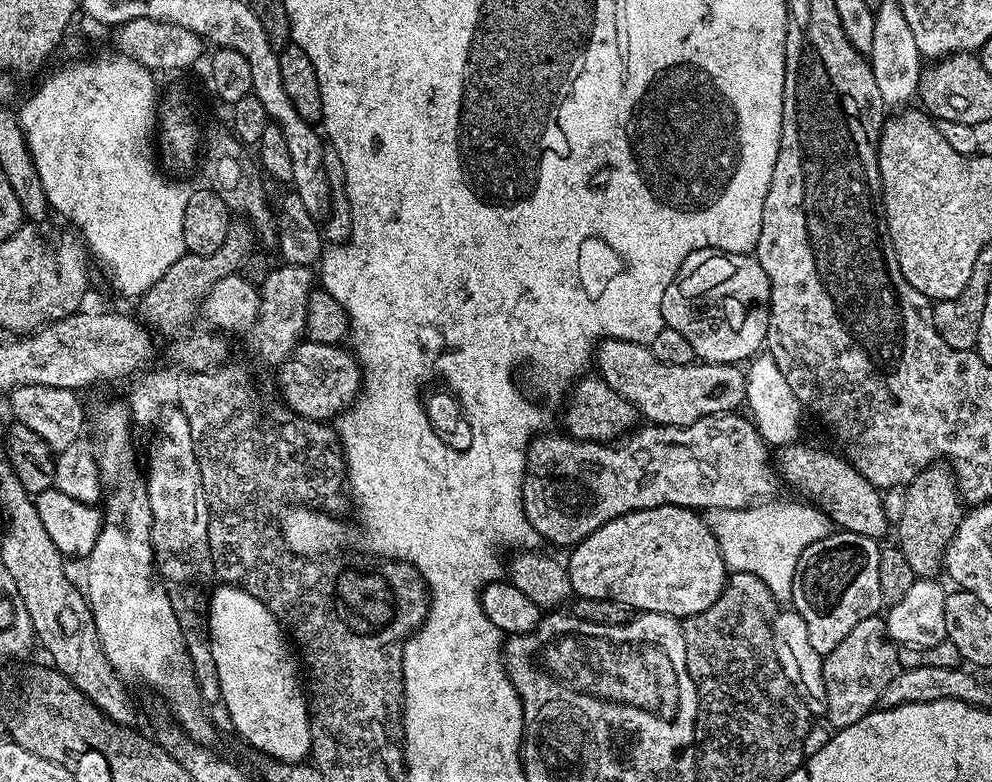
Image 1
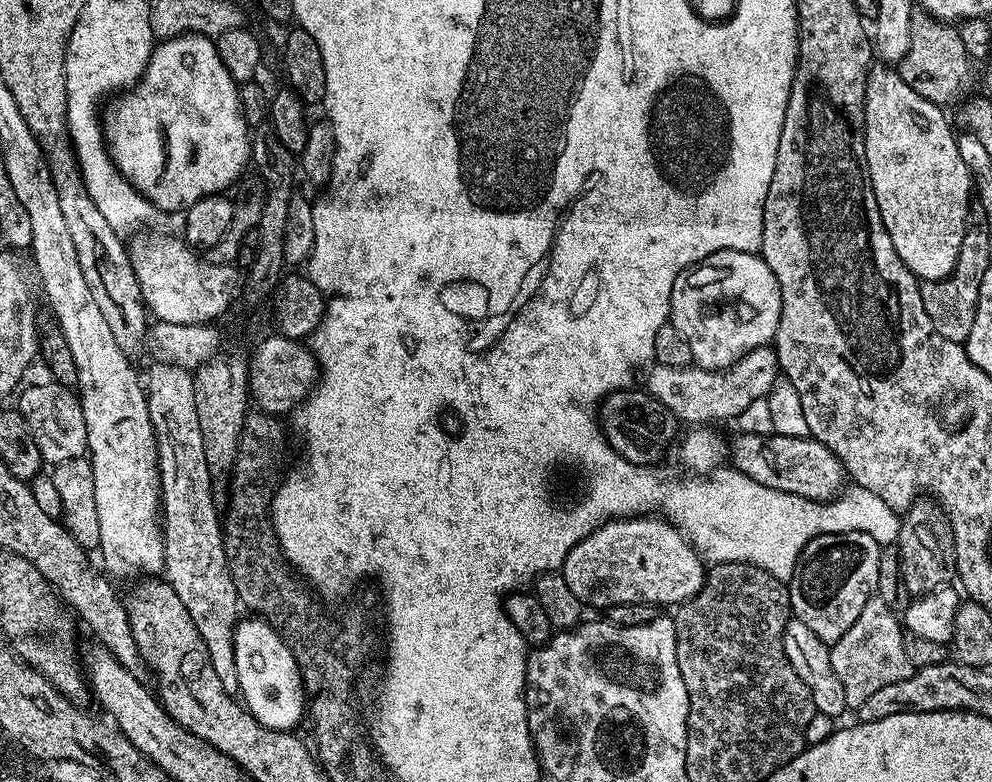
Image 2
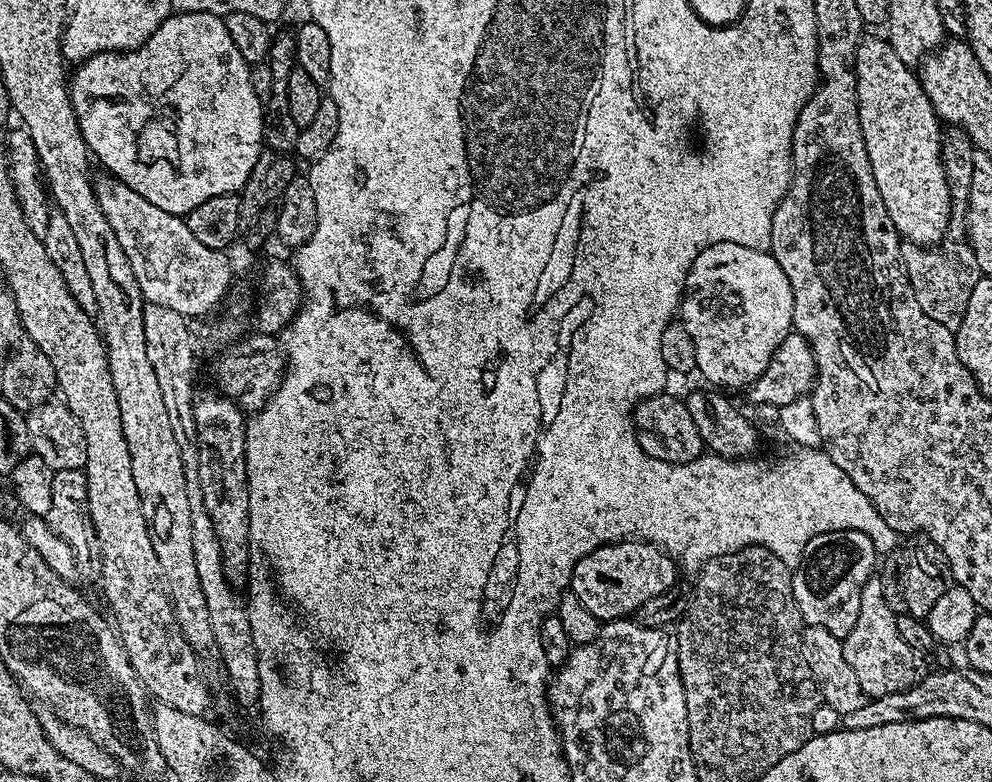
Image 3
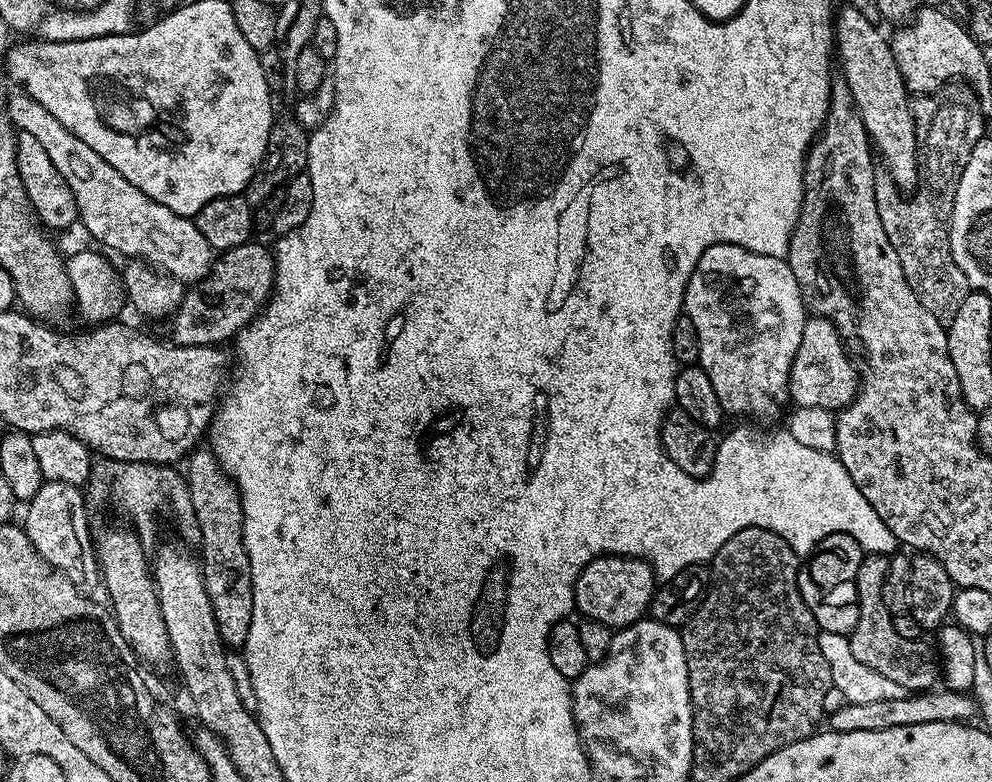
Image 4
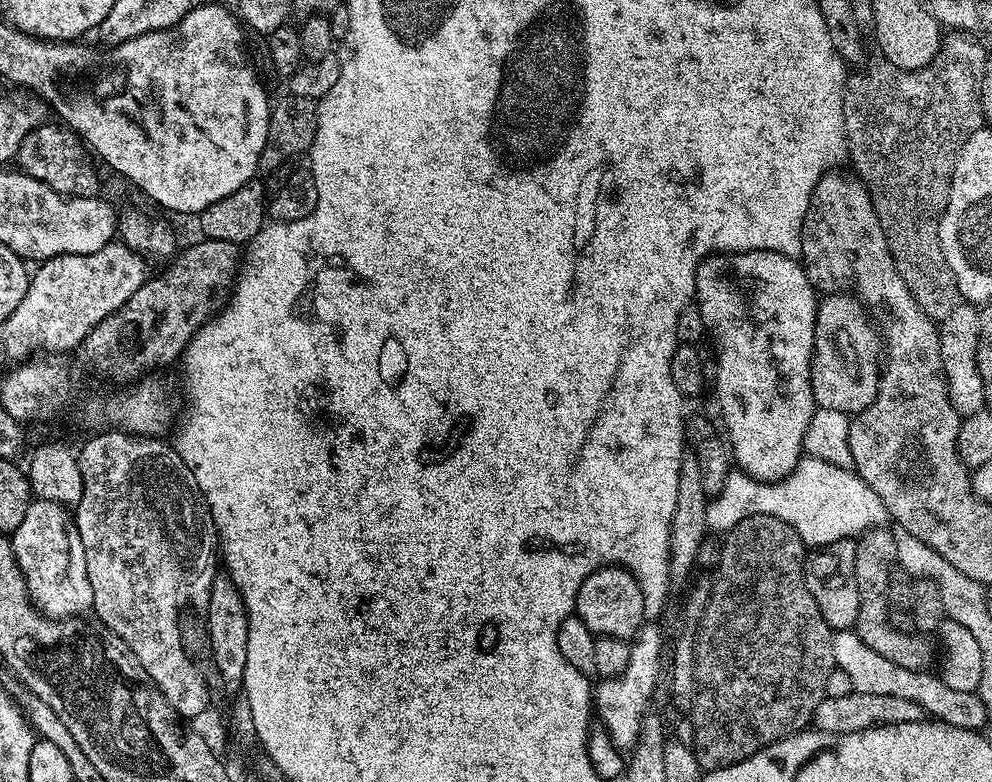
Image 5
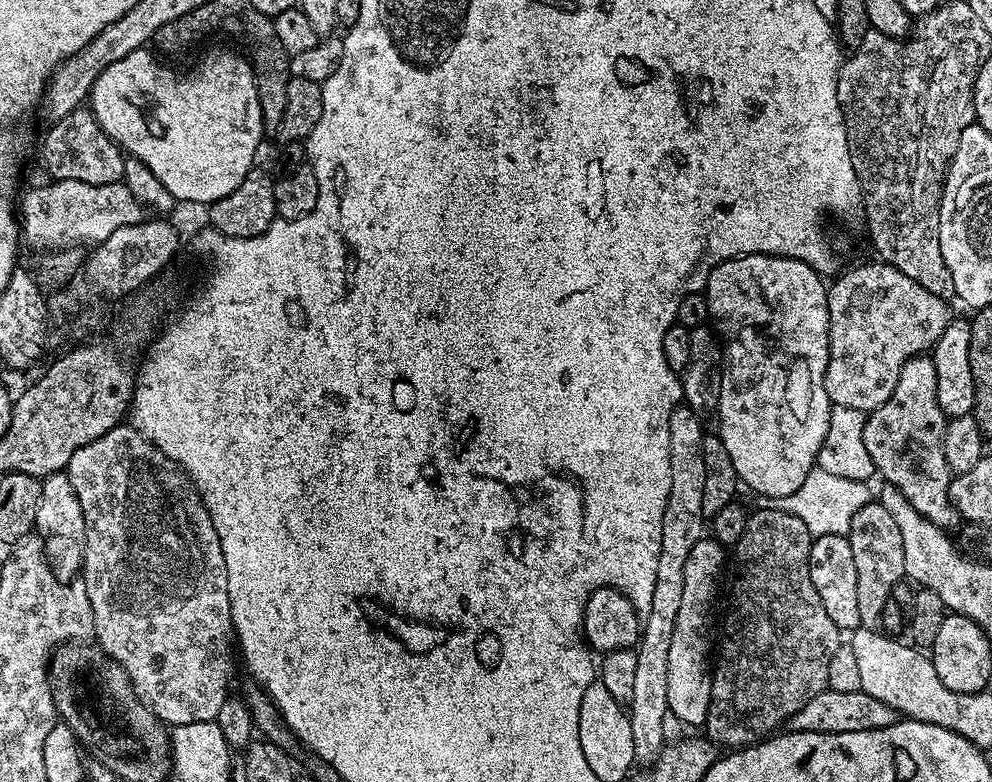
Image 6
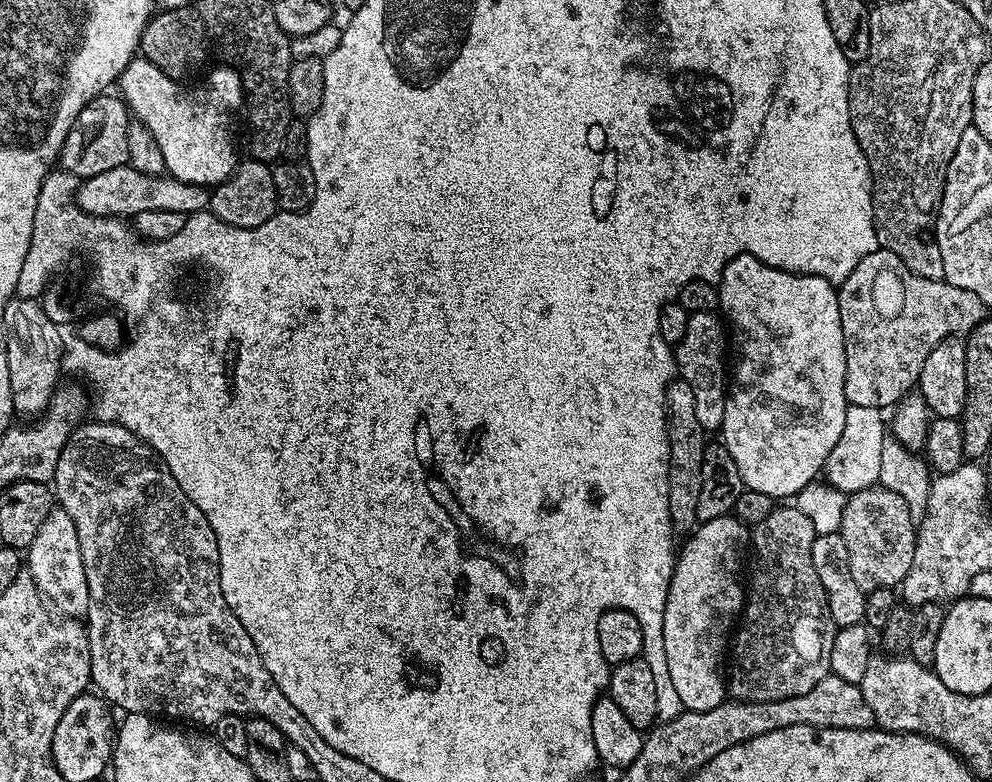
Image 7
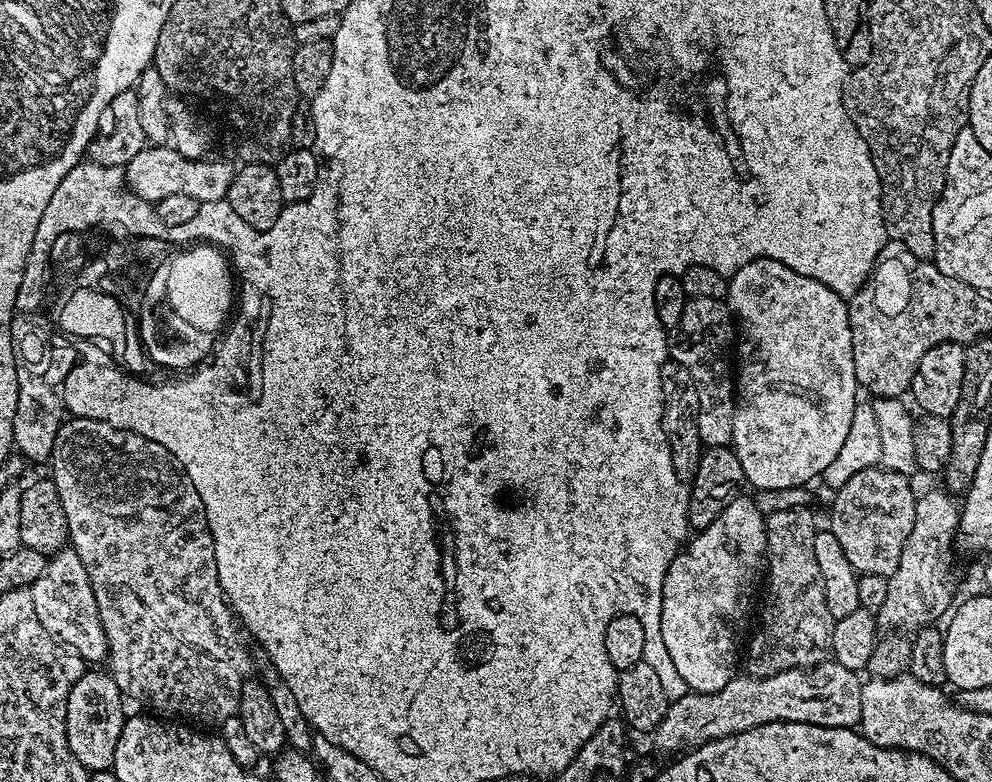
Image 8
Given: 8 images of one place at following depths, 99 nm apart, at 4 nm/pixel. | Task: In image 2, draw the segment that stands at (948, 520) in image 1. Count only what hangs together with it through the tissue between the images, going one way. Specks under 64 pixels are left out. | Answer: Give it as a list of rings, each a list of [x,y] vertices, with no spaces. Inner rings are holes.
[[[921,498],[903,513],[900,521],[901,570],[912,598],[945,587],[956,576],[954,534],[944,509],[931,498]]]

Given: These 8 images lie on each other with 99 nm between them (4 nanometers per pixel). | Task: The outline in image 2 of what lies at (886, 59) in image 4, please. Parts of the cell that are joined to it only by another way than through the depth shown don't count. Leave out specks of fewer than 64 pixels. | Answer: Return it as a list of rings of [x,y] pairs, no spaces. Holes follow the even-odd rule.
[[[877,63],[868,71],[866,94],[864,95],[864,145],[866,146],[866,166],[870,174],[870,186],[874,190],[874,198],[878,202],[878,214],[882,214],[882,222],[886,226],[886,234],[890,234],[890,242],[894,242],[894,250],[898,250],[898,258],[902,258],[904,265],[916,275],[921,282],[930,280],[945,280],[956,269],[958,254],[962,246],[962,238],[970,227],[968,221],[968,203],[974,200],[974,177],[972,171],[962,162],[962,154],[958,154],[956,145],[957,133],[952,132],[952,124],[943,107],[918,94],[914,86],[910,86],[901,78],[899,71],[887,63]]]

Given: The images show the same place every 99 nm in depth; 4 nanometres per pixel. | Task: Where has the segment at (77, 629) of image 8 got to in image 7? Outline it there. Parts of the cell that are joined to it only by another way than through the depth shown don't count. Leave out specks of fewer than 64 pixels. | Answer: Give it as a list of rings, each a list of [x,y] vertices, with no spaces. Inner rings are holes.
[[[53,507],[42,522],[34,542],[26,549],[26,572],[57,613],[65,612],[63,615],[68,618],[87,617],[90,594],[86,586],[86,566],[82,566],[82,546],[78,546],[74,518],[70,518],[64,508]]]

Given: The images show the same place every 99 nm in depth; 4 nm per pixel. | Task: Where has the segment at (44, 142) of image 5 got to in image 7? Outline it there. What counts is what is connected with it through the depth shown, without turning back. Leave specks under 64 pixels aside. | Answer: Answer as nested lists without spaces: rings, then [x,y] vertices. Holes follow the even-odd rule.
[[[101,94],[87,104],[78,114],[70,134],[60,151],[59,167],[77,178],[87,178],[94,174],[106,174],[118,166],[129,163],[129,143],[127,132],[130,113],[127,104],[116,94]]]

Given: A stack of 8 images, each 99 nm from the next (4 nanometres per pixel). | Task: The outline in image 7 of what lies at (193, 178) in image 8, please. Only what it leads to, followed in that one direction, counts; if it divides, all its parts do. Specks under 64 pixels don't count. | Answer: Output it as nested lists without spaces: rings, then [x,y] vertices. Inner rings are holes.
[[[123,164],[114,170],[106,170],[106,174],[87,177],[77,187],[74,200],[83,212],[89,212],[91,216],[134,218],[143,211],[180,211],[187,214],[205,211],[210,204],[210,192],[199,184],[173,180],[167,174],[151,176]]]

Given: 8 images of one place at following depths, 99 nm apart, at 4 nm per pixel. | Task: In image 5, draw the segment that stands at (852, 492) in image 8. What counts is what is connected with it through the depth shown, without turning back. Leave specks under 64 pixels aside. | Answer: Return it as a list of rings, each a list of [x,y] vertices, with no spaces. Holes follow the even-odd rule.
[[[887,527],[869,528],[856,540],[856,557],[854,558],[854,578],[858,582],[858,618],[855,632],[870,650],[890,658],[897,666],[905,670],[923,672],[931,669],[932,648],[925,637],[920,634],[903,632],[892,625],[892,612],[888,601],[890,582],[898,568],[895,535]]]

